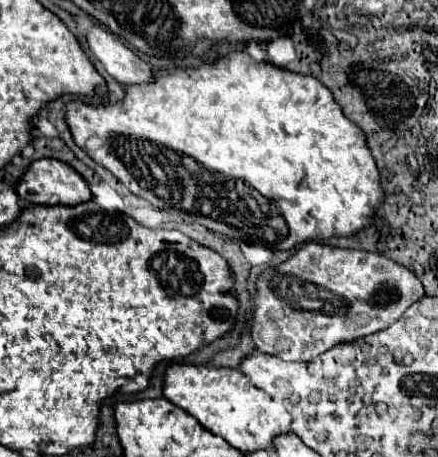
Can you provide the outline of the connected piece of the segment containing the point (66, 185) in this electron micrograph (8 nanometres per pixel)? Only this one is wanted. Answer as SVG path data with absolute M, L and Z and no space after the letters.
M55 158L35 160L29 166L29 170L25 172L25 176L21 178L21 182L17 184L17 194L19 194L19 198L25 206L31 206L31 204L67 204L67 206L75 206L75 204L89 202L93 198L85 178L75 168L71 168L69 164L65 164L61 160L55 160Z

